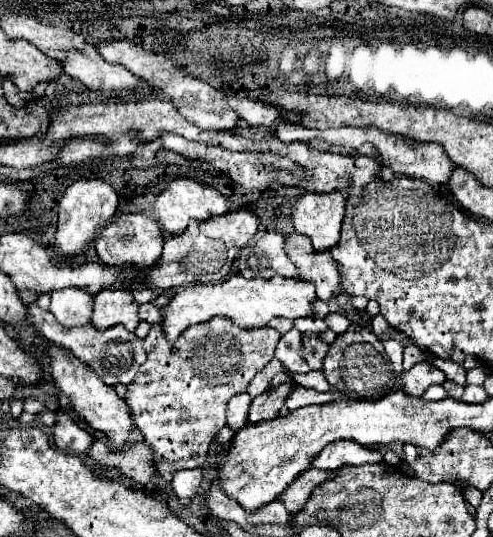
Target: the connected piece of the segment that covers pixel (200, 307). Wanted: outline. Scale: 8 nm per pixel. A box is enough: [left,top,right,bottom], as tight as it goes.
[163,274,315,342]

